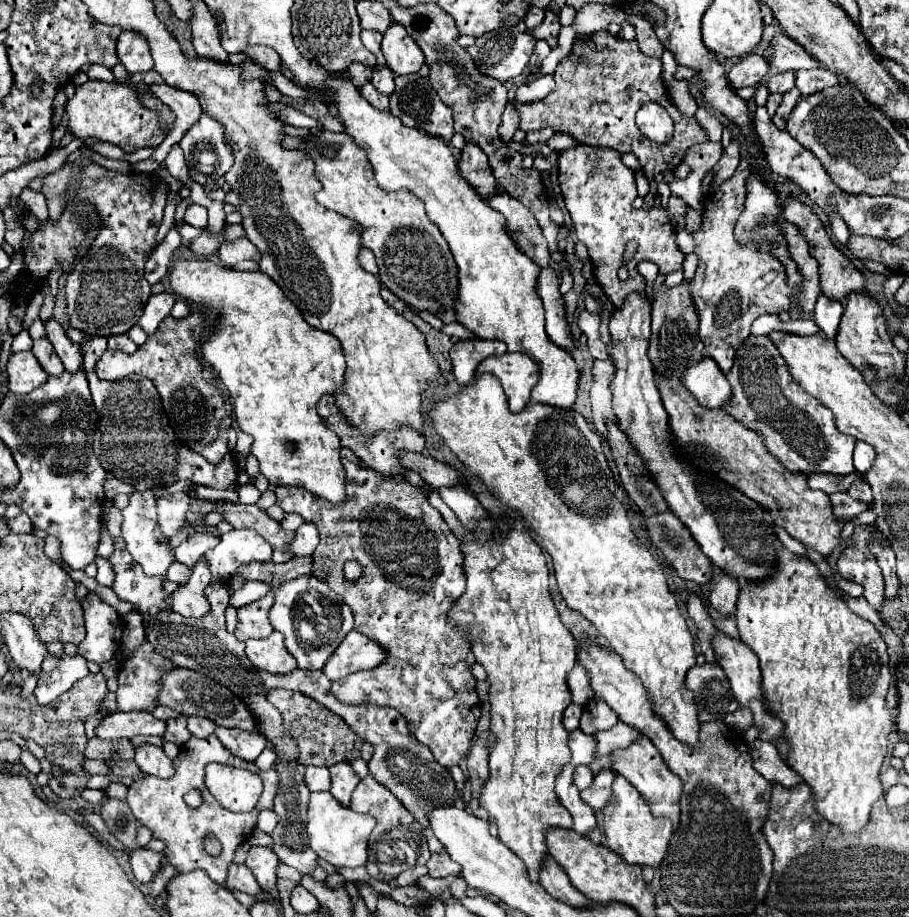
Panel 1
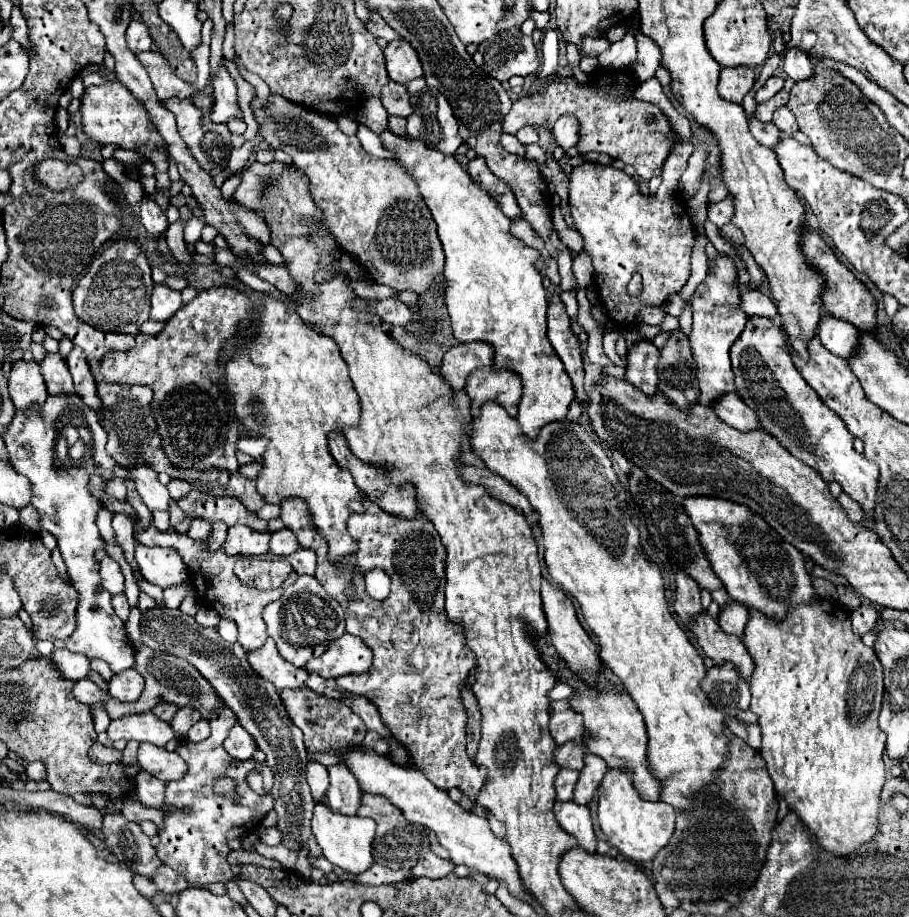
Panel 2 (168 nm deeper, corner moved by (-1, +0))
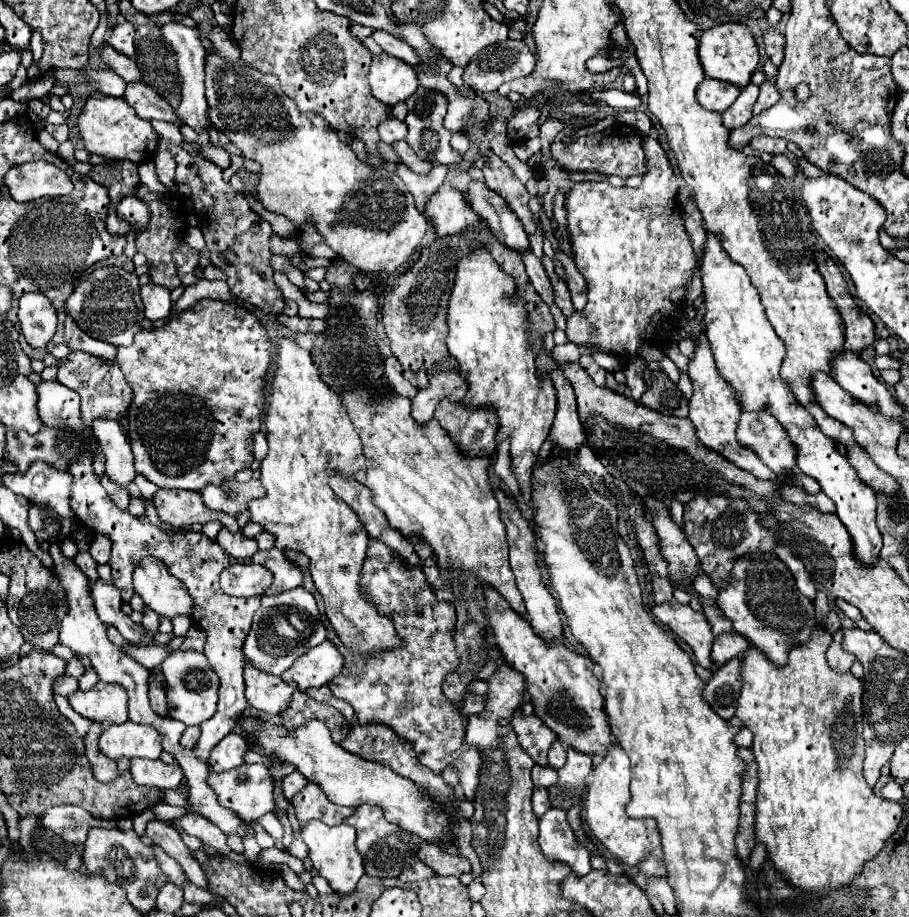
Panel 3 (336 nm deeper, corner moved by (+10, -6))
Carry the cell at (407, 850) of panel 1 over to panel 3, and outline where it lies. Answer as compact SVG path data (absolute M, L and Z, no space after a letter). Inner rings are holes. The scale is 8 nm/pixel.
M358 806L356 812L346 818L346 824L356 828L356 848L364 860L366 874L380 876L380 878L396 878L404 870L404 866L412 866L412 862L418 860L418 850L424 840L420 840L414 834L408 834L406 830L400 830L396 824L390 824L382 810L376 806Z

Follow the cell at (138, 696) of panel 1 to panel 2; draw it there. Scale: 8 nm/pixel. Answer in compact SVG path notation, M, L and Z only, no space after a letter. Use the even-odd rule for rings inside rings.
M123 670L111 676L107 688L119 702L135 702L143 692L143 676L137 670Z

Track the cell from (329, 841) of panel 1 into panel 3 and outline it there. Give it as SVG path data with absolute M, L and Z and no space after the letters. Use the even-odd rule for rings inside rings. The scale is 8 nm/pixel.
M312 820L302 828L302 838L310 850L310 860L314 868L320 872L320 876L324 876L338 894L350 894L364 874L364 864L354 844L356 830L350 824L328 826L320 820Z

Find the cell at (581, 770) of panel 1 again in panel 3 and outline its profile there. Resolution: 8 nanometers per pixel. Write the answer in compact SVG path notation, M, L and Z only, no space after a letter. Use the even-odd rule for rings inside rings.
M536 788L536 794L532 796L532 808L536 810L536 816L540 818L552 804L548 802L548 788Z

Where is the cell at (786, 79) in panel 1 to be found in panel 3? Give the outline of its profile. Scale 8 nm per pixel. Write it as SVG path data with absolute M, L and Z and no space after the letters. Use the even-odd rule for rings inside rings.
M748 84L740 92L736 102L726 112L722 112L722 122L724 122L724 126L728 130L736 130L736 128L744 126L752 118L752 106L754 106L758 94L760 94L760 88L754 86L754 84Z

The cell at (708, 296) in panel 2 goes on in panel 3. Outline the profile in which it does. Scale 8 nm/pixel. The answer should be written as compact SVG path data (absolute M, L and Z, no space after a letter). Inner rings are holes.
M704 332L698 334L698 338L696 338L696 350L694 350L694 356L688 362L688 374L690 374L690 380L692 380L692 388L694 388L692 398L690 398L690 420L696 426L696 434L698 434L700 442L704 446L708 446L710 450L716 450L722 456L726 456L736 466L752 472L756 478L774 480L776 474L770 468L766 468L756 458L756 454L752 450L740 446L738 440L736 440L736 424L738 424L738 418L740 418L742 410L738 406L734 390L728 386L728 382L716 370L716 364L714 364L712 352L710 352L710 344L708 344L708 338L704 336Z

